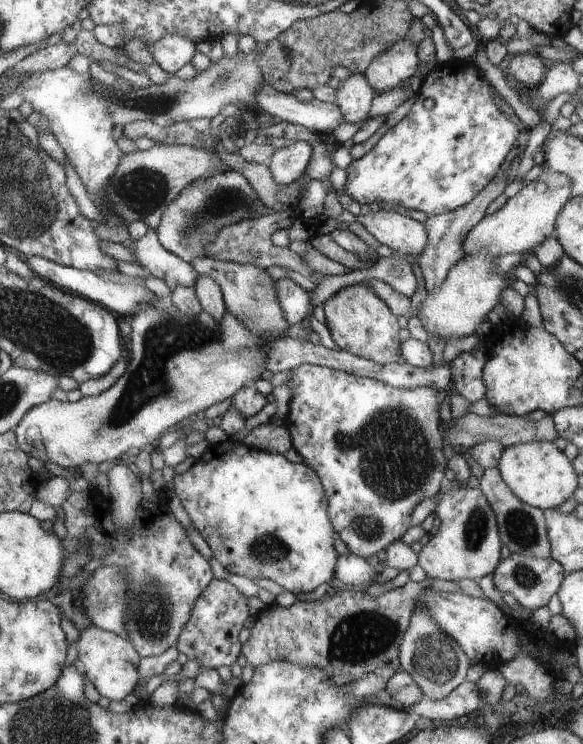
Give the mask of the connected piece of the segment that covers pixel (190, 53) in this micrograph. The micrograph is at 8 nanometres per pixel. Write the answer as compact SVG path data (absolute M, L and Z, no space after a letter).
M170 35L158 40L158 44L152 44L148 51L159 67L170 75L174 75L188 62L192 62L196 46L182 36Z

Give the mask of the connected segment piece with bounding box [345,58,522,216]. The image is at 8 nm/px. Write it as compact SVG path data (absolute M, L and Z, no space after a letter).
M454 58L445 63L437 63L433 69L429 70L428 74L423 78L422 85L418 92L418 100L414 102L413 106L410 106L408 114L405 115L400 122L393 126L376 144L370 152L365 154L360 159L353 159L350 165L347 167L347 185L346 193L350 194L354 200L359 202L365 208L376 207L376 200L380 201L380 207L385 203L395 204L396 206L402 206L408 210L420 210L420 212L426 212L428 216L442 215L446 212L456 210L460 206L468 204L492 178L494 174L498 172L500 166L503 164L508 152L512 150L512 146L516 144L518 140L518 134L520 134L521 126L516 124L516 121L512 118L508 118L500 108L498 108L498 102L496 102L496 93L494 87L488 82L484 71L479 69L478 66L470 62L468 59Z

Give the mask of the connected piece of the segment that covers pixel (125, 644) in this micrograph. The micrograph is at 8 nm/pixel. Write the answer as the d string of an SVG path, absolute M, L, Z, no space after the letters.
M89 626L80 631L77 643L78 667L87 680L90 680L101 696L108 700L124 700L128 694L134 693L136 682L139 682L138 664L140 653L127 637L118 636L117 633L108 632L96 626Z

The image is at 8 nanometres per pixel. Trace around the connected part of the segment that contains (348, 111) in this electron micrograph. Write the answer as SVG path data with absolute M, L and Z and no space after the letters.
M353 72L346 80L342 80L335 90L336 102L344 120L360 126L366 123L376 93L368 84L365 75Z

